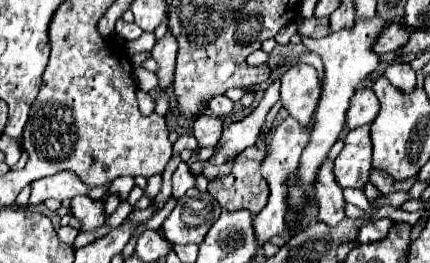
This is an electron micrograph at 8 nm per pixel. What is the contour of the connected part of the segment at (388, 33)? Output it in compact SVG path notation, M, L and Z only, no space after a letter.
M388 25L388 29L384 29L384 33L380 33L380 41L376 41L376 55L384 55L390 51L396 51L398 47L402 47L410 37L410 29L408 27L400 27L400 25Z

